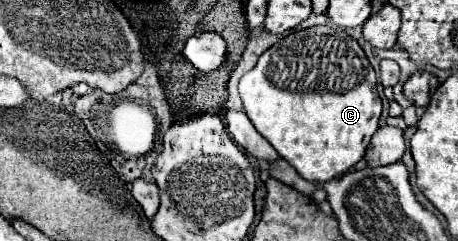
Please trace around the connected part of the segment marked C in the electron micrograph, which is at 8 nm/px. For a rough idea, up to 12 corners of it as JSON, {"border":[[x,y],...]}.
{"border":[[337,26],[291,32],[241,78],[249,120],[305,180],[377,132],[375,70]]}

